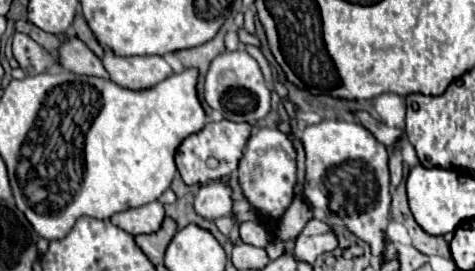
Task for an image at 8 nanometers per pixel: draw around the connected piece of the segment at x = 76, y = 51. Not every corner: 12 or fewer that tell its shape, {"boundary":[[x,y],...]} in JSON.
{"boundary":[[75,36],[57,50],[65,70],[109,78],[101,60]]}

